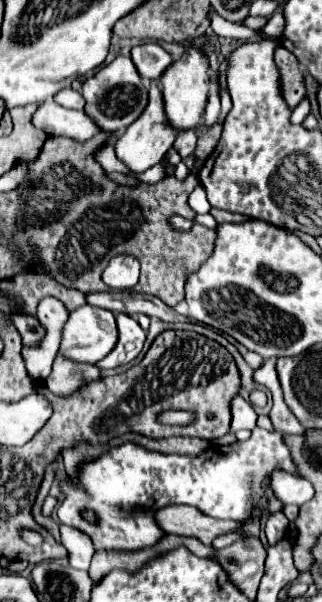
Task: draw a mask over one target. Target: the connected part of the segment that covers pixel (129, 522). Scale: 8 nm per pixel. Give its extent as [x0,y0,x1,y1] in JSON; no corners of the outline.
[58,360,304,550]

